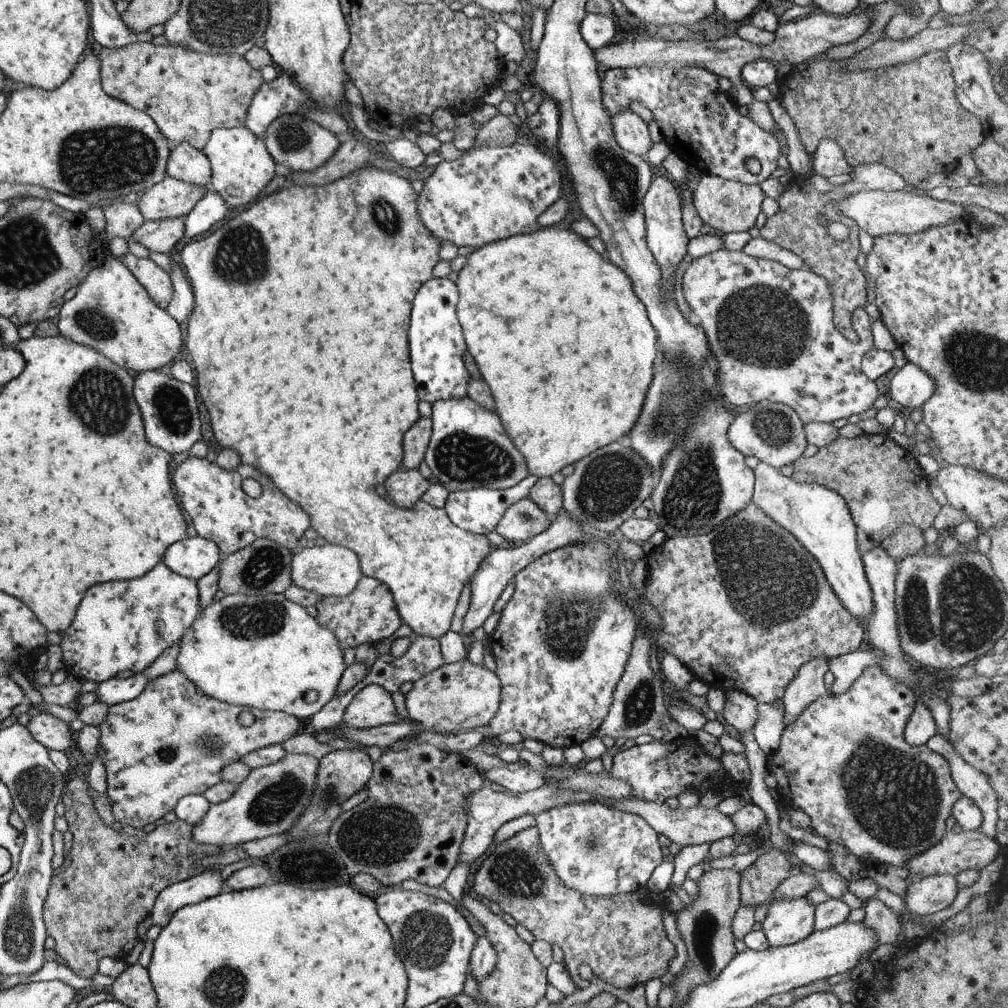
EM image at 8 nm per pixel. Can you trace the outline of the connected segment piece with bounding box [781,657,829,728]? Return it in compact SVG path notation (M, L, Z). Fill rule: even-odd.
M815 657L802 664L785 687L781 697L784 706L784 728L811 701L828 694L823 685L823 674L828 670L828 660Z

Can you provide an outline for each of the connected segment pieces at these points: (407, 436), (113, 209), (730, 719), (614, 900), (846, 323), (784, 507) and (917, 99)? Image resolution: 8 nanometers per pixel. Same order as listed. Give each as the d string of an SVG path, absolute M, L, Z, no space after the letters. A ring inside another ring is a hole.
M419 417L409 430L402 436L402 461L401 468L415 469L419 462L424 460L424 452L427 448L432 422L430 418Z
M115 200L103 210L105 226L104 234L107 238L129 239L130 236L144 223L137 205Z
M729 688L724 691L726 699L721 713L723 720L738 734L750 731L758 713L756 711L757 702L744 692Z
M527 827L496 846L473 876L473 890L489 900L496 909L506 912L531 932L535 939L557 944L562 950L562 964L576 988L587 988L590 977L600 978L615 988L631 988L667 972L669 960L676 956L675 947L667 939L661 924L663 909L657 902L641 901L635 893L608 897L582 895L568 889L557 878L538 843L538 830Z
M794 175L790 183L783 186L781 194L776 198L778 210L768 218L759 222L760 236L766 241L779 245L782 249L796 254L808 266L808 270L821 275L832 290L832 314L833 326L849 341L857 342L858 338L851 327L850 315L857 307L864 307L865 284L868 279L855 264L855 258L859 254L858 226L845 215L830 213L835 212L831 202L837 202L837 198L843 198L847 194L857 192L852 185L835 185L831 192L821 193L811 187L805 179L806 175ZM819 211L826 213L827 226L836 220L840 220L849 229L849 234L844 240L835 240L827 233L827 227L815 221L815 214Z
M762 461L752 471L754 474L752 503L757 505L780 527L790 532L819 563L831 590L833 590L840 603L846 608L846 611L859 621L863 619L869 620L870 616L874 613L872 592L860 559L861 552L859 552L858 544L856 543L856 526L851 521L848 506L843 497L818 484L797 483L791 477L782 476L779 470Z
M929 51L922 54L919 58L910 61L887 66L885 70L863 69L858 71L838 71L829 68L830 64L826 61L817 61L810 65L807 70L793 73L787 77L785 82L785 94L780 97L780 106L784 108L787 114L791 115L792 122L797 129L799 138L805 150L812 156L816 146L823 139L831 139L842 148L844 157L849 166L859 165L860 163L881 163L893 169L907 184L913 186L929 174L941 174L952 171L960 156L969 155L970 152L984 139L980 122L971 113L968 113L957 101L955 96L955 83L952 77L950 64L947 62L945 51Z

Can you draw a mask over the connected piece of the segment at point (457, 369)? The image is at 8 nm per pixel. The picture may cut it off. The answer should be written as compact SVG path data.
M446 277L426 280L414 294L407 340L410 367L419 401L431 404L439 399L460 399L466 395L469 375L461 360L466 344L457 320L457 301L457 287Z

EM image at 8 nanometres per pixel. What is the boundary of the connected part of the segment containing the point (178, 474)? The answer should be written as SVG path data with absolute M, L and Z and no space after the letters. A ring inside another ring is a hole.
M190 456L176 466L171 478L175 498L183 512L189 514L195 532L201 538L213 541L222 557L233 554L255 539L269 539L294 552L299 537L310 526L301 507L279 492L268 476L249 465L240 464L235 472L225 472L215 462ZM245 478L253 478L261 487L258 498L249 497L241 489Z

